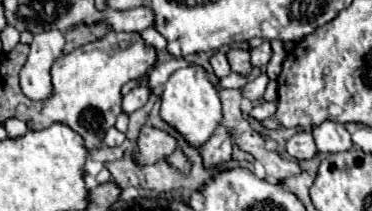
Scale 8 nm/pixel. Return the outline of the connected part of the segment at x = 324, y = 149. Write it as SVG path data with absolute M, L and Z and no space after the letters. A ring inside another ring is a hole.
M325 121L313 127L313 137L319 153L339 153L339 151L349 151L353 147L349 131L335 121Z

